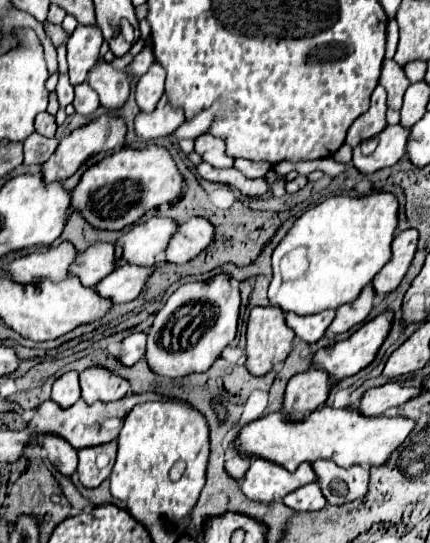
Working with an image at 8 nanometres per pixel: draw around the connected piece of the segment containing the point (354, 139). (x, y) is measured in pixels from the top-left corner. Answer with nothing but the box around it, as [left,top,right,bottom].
[346,86,388,148]

